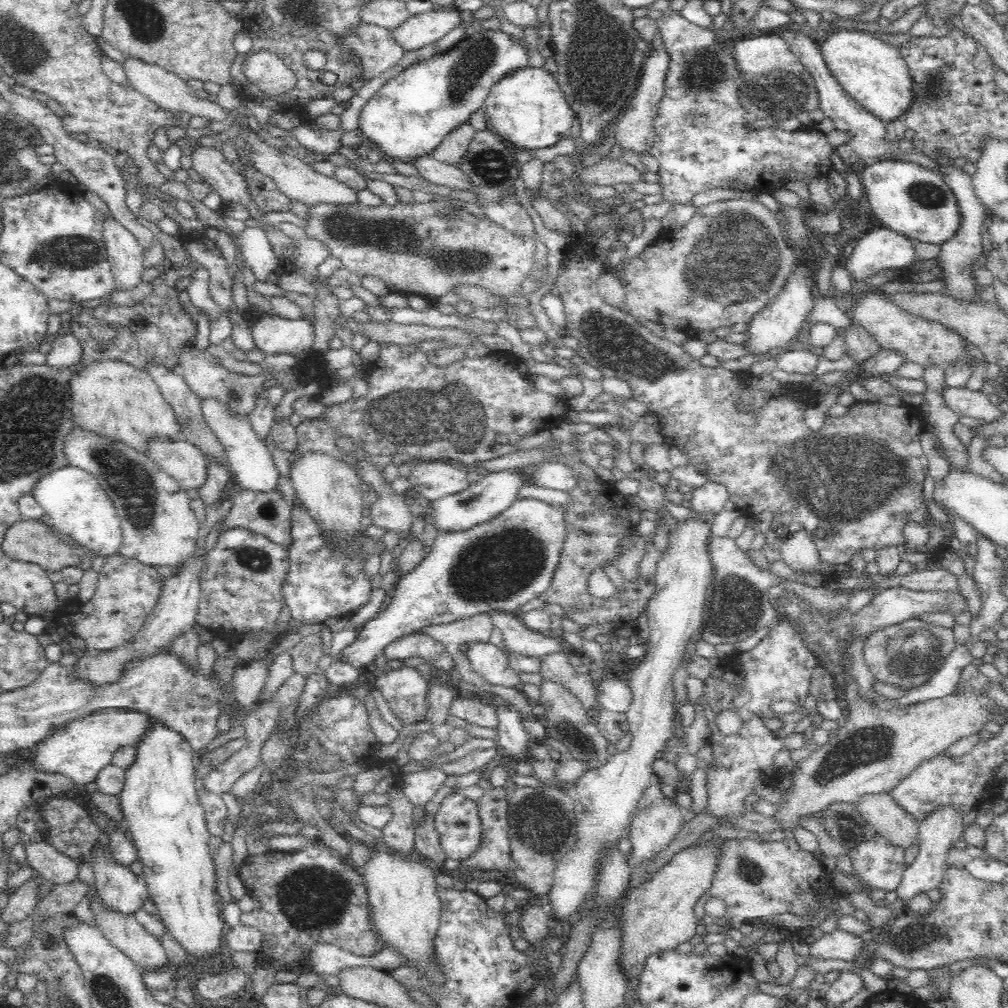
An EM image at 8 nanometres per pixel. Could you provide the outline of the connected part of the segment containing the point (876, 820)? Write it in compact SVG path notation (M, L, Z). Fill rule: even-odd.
M888 793L860 796L853 804L862 819L875 829L875 832L888 842L910 848L917 842L918 825L904 810L896 806Z

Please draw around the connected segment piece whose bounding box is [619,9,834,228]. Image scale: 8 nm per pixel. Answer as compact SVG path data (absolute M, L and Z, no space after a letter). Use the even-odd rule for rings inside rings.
M667 9L666 12L669 12L666 17L656 21L665 49L668 51L669 65L665 91L658 102L658 114L653 118L653 145L649 150L656 162L660 163L657 174L663 201L660 204L646 205L642 209L634 209L626 216L620 217L619 227L629 228L652 219L662 221L675 205L692 205L692 198L696 194L702 194L713 188L722 188L724 182L746 184L758 194L762 191L778 190L786 180L794 181L794 177L787 178L786 172L806 174L807 177L803 180L808 185L810 178L828 175L832 169L830 154L834 148L826 139L826 134L813 123L802 127L800 116L804 116L804 112L808 110L800 110L800 114L792 118L766 116L762 120L766 120L770 126L750 129L746 122L751 116L737 100L737 89L740 88L742 80L736 70L736 63L733 62L732 45L728 51L728 45L718 39L713 29L702 28L688 22L678 11Z

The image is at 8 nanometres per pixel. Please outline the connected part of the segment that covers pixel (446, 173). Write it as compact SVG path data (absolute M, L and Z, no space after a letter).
M431 154L424 155L422 158L414 161L416 161L414 165L420 176L423 176L431 183L444 185L460 191L473 192L475 189L471 186L469 178L456 165L440 162Z

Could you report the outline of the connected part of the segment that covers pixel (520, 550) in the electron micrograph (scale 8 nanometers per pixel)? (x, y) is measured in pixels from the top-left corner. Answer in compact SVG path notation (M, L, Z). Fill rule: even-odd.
M524 498L516 500L499 515L474 525L471 529L438 532L431 551L418 566L401 576L395 586L395 595L383 610L362 625L355 640L346 645L344 650L337 654L337 658L359 669L372 664L376 654L382 652L393 640L419 632L424 626L448 624L482 612L488 613L490 610L518 614L518 608L522 604L540 597L552 582L564 542L562 510L562 507L553 507L534 498Z

